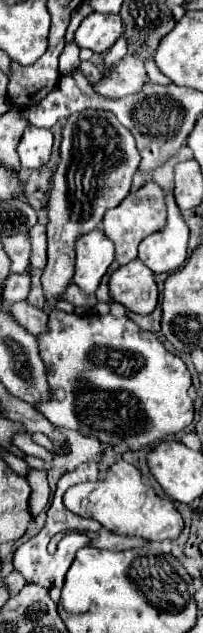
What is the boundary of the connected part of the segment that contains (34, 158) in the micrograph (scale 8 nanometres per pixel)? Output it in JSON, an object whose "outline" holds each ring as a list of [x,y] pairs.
{"outline":[[[27,126],[21,142],[17,146],[17,154],[23,168],[41,168],[51,154],[53,148],[53,134],[51,130]]]}

